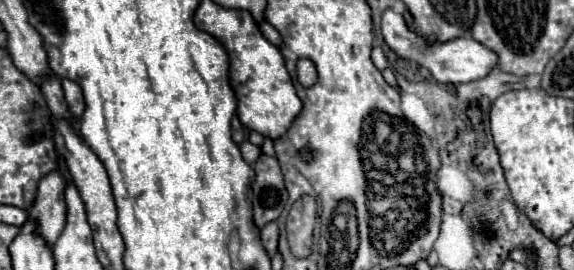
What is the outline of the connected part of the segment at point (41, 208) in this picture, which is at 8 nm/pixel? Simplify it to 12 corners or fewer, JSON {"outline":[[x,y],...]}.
{"outline":[[40,180],[30,208],[36,234],[54,246],[66,224],[66,180]]}

